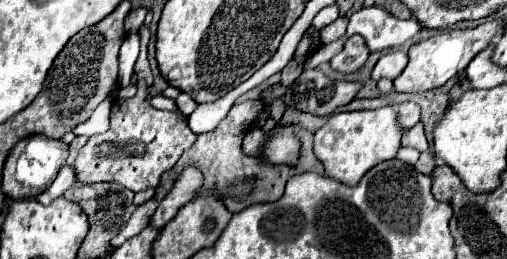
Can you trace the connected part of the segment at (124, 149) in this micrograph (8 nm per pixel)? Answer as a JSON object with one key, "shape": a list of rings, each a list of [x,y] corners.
{"shape":[[[145,25],[139,29],[139,37],[141,37],[141,53],[135,63],[135,73],[139,79],[137,95],[131,99],[113,101],[109,131],[103,135],[89,137],[85,147],[79,151],[73,165],[79,183],[111,181],[131,189],[133,193],[145,191],[149,187],[157,187],[161,175],[173,169],[181,153],[189,149],[197,139],[197,135],[187,127],[187,117],[175,111],[157,111],[151,107],[149,87],[153,85],[153,75],[147,61],[149,29]]]}

